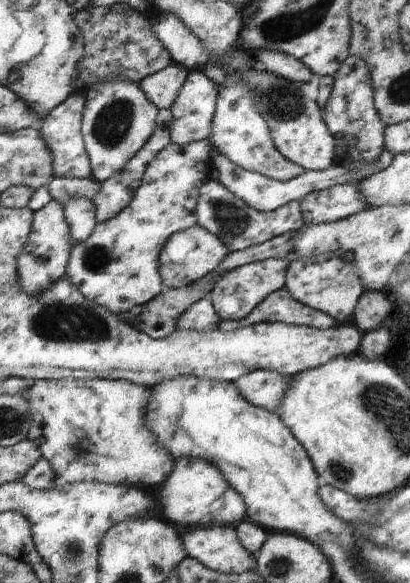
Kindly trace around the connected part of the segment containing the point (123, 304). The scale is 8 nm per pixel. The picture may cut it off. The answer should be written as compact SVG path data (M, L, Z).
M207 140L184 145L168 144L147 165L140 187L135 191L129 205L121 209L115 217L95 223L91 235L85 241L71 245L64 275L83 299L93 301L95 305L117 315L133 307L145 305L155 295L166 290L166 287L162 286L158 273L159 251L163 249L165 241L173 233L196 225L195 199L197 199L199 187L210 180L210 149L210 143Z

